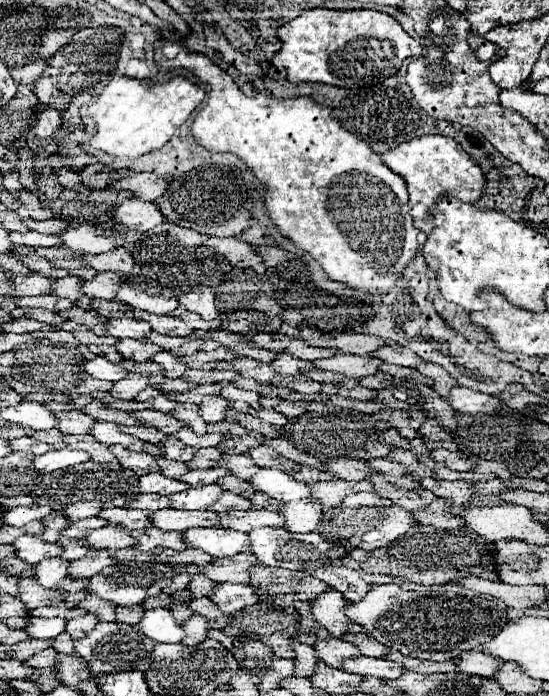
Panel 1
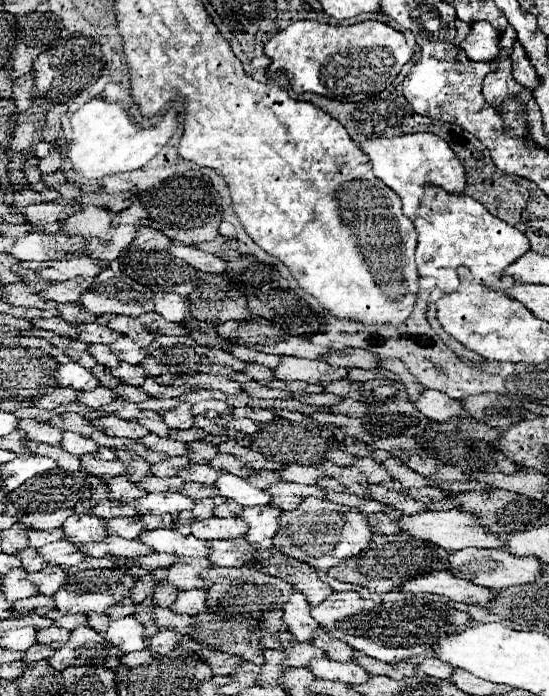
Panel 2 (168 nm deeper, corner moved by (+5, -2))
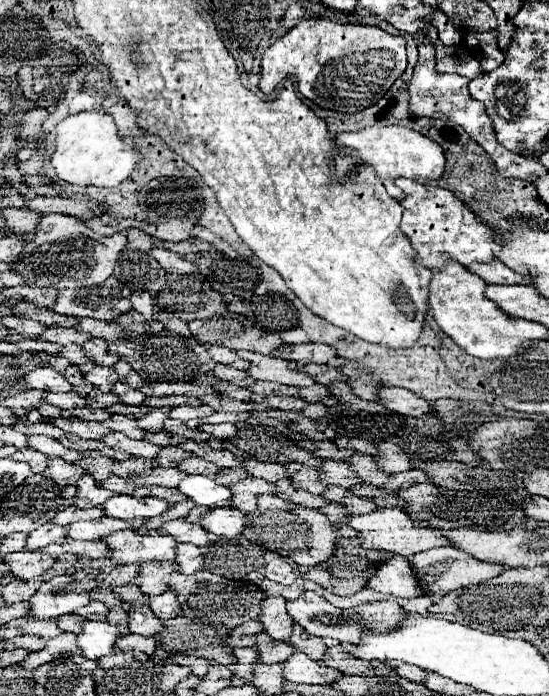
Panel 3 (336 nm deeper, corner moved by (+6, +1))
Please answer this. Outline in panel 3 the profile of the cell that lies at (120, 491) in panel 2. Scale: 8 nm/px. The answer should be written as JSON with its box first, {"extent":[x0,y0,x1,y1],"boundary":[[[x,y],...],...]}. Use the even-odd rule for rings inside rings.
{"extent":[76,475,116,509],"boundary":[[[84,475],[84,477],[76,483],[76,487],[78,487],[78,493],[76,493],[76,507],[80,507],[80,509],[104,505],[110,497],[116,495],[116,493],[104,489],[92,475]]]}

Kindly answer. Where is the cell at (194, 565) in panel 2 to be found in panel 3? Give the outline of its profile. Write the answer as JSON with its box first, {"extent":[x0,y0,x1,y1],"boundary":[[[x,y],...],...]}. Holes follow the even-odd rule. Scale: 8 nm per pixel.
{"extent":[134,561,178,595],"boundary":[[[154,561],[154,563],[144,563],[138,577],[134,579],[136,585],[140,585],[142,593],[146,595],[158,595],[168,589],[164,583],[164,577],[170,575],[172,571],[178,571],[178,565],[174,561]]]}

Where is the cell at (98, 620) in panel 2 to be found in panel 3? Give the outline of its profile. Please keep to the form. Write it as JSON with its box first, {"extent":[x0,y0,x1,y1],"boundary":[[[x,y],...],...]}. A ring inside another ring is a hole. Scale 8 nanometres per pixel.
{"extent":[56,613,84,633],"boundary":[[[76,613],[62,615],[62,617],[58,617],[56,621],[58,621],[58,625],[60,625],[62,631],[72,631],[72,633],[78,633],[78,629],[84,625],[84,619],[78,617]]]}

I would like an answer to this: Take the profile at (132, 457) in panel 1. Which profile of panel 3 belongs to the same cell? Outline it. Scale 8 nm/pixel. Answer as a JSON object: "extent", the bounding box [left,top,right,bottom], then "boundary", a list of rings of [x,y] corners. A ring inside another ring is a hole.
{"extent":[44,457,88,485],"boundary":[[[52,457],[48,469],[44,471],[46,477],[50,477],[52,481],[60,483],[60,485],[74,485],[78,483],[80,477],[84,477],[88,471],[82,465],[76,463],[68,463],[62,457]]]}

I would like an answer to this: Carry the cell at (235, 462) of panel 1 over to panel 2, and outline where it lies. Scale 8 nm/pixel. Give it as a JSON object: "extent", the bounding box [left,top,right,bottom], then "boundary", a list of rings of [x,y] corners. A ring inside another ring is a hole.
{"extent":[177,464,223,484],"boundary":[[[191,464],[177,472],[183,482],[199,482],[199,484],[213,484],[215,476],[223,474],[221,470],[213,470],[209,464]]]}

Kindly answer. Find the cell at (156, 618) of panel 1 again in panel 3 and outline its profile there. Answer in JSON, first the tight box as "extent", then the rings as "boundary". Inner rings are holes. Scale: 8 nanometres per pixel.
{"extent":[78,621,122,659],"boundary":[[[86,621],[84,629],[78,633],[78,647],[88,659],[98,659],[102,655],[118,653],[116,639],[122,637],[122,625],[108,621]]]}

